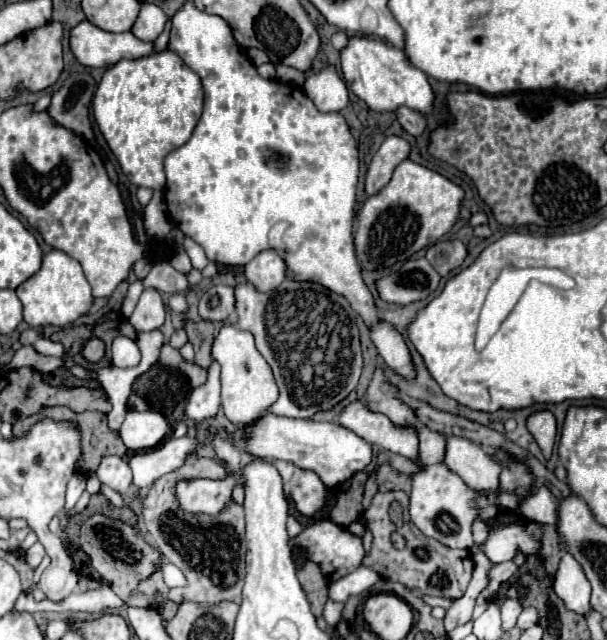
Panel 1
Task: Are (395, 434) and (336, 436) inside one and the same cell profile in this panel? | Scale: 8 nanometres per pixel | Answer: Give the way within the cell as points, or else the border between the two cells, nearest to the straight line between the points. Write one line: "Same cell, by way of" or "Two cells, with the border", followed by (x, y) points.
Two cells, with the border (338, 425), (345, 427), (347, 430), (358, 435), (358, 437), (362, 437), (368, 443), (373, 444), (375, 449)

